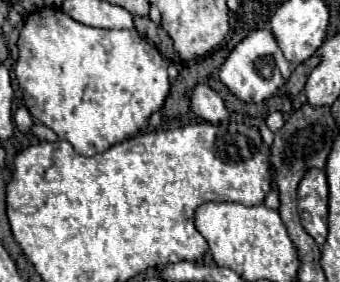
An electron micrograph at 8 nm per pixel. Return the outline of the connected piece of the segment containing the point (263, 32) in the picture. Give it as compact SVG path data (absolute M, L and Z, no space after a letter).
M257 29L249 33L225 59L219 69L221 81L237 95L237 99L247 103L261 103L269 99L291 75L293 67L283 57L283 51L269 29Z

